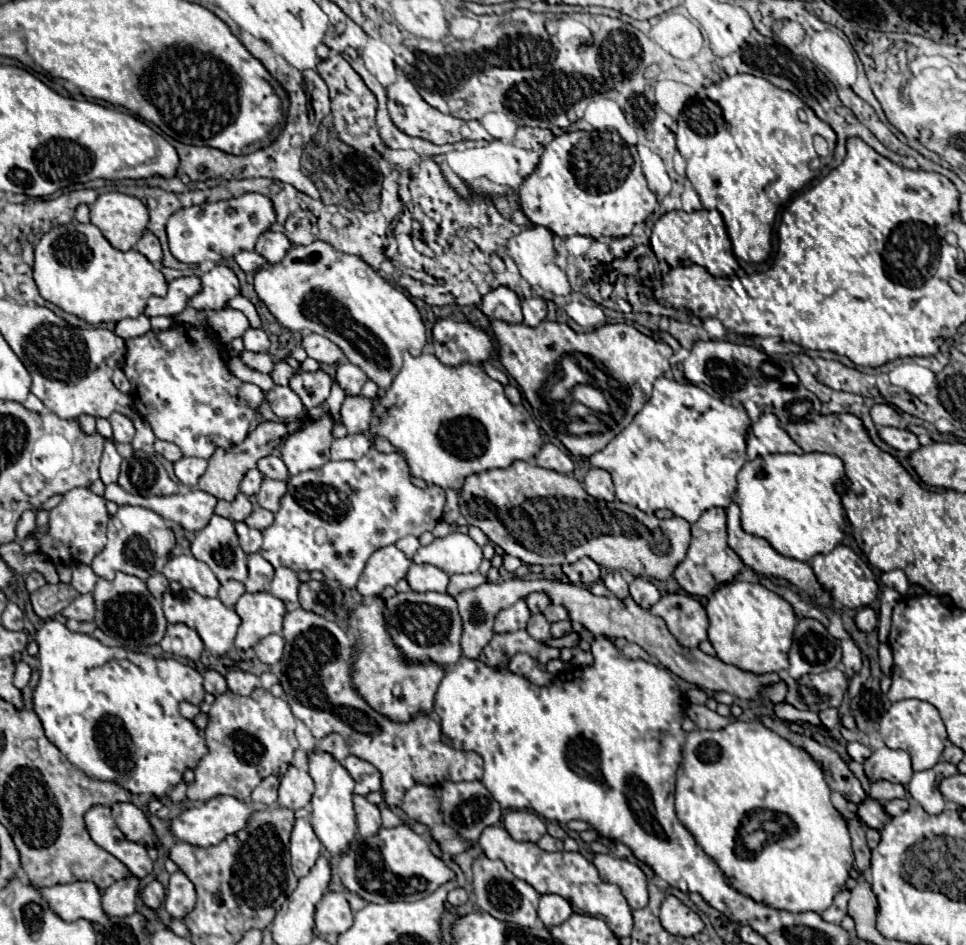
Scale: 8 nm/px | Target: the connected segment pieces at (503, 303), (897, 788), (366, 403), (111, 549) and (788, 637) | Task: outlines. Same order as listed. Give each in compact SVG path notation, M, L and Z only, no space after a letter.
M494 288L490 290L482 300L482 312L488 318L496 318L508 324L520 324L522 322L522 308L520 298L510 288Z
M878 780L876 784L870 786L868 796L872 800L876 800L878 804L886 804L886 802L890 802L894 798L904 798L906 796L906 790L904 790L902 784L888 784L884 780Z
M348 396L342 404L342 422L348 428L348 434L366 432L368 420L372 416L372 402L364 396Z
M122 506L116 512L116 516L108 520L108 544L92 560L90 568L94 570L96 576L104 580L112 580L116 572L124 572L138 576L140 580L148 580L150 576L158 574L160 568L164 568L174 544L176 544L174 534L164 518L156 516L152 510L142 506Z
M736 580L720 586L710 596L706 612L710 612L708 640L722 662L756 674L788 670L788 652L792 646L796 616L784 598L770 592L762 584Z

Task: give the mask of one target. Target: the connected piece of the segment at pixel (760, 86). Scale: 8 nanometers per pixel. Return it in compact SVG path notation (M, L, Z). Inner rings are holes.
M736 74L724 78L710 88L702 88L702 94L692 96L686 102L684 110L678 116L676 130L676 146L686 160L686 178L698 192L702 206L716 208L722 214L732 250L738 258L746 262L764 262L770 256L772 224L778 208L814 178L814 172L810 170L810 160L816 158L812 146L816 134L820 134L830 142L830 146L834 146L834 130L826 122L822 122L798 96L780 90L768 80L756 78L752 74ZM800 108L808 114L808 122L802 122L798 118L796 112Z

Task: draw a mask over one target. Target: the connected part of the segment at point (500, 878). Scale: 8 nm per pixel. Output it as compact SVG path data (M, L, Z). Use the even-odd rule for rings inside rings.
M480 854L474 862L472 862L472 874L474 874L474 896L476 896L476 904L480 906L480 910L486 910L490 916L498 918L498 920L506 920L512 924L520 924L520 926L536 926L538 924L538 916L536 916L536 904L540 900L540 894L524 880L516 878L502 860L488 860L484 854Z

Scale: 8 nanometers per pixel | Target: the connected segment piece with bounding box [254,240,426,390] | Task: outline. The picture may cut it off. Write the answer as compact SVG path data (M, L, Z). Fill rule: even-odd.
M326 242L292 246L282 262L256 272L254 288L282 326L330 338L384 390L400 372L404 352L420 356L426 346L426 328L416 306L360 258L336 252Z

